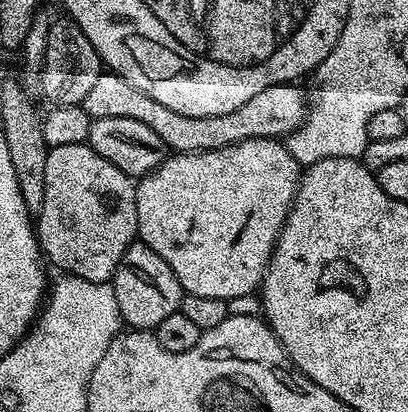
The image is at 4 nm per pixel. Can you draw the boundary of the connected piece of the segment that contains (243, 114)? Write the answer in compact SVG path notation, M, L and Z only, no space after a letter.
M103 71L88 95L84 95L81 106L92 119L136 119L136 123L144 123L144 127L156 131L167 150L174 153L203 153L232 147L248 139L285 139L295 133L304 120L304 101L302 105L302 93L298 87L294 83L268 87L260 91L260 95L252 95L248 103L236 107L236 111L228 111L228 115L197 117L180 115L180 111L172 111L164 107L164 103L156 103L152 95L144 95L138 87L132 87L132 83L120 75Z

